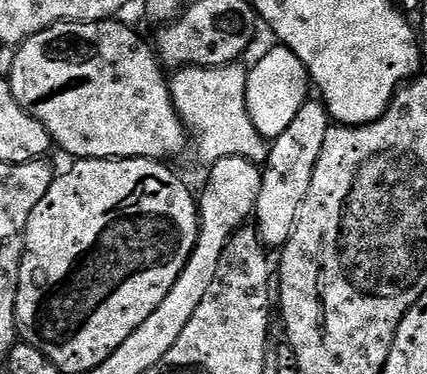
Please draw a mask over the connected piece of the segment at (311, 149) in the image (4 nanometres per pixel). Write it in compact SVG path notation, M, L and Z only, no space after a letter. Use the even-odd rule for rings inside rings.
M307 98L306 103L292 117L292 125L284 129L269 144L268 154L262 171L262 184L258 200L252 216L262 242L270 249L281 249L292 237L296 221L300 217L300 209L308 197L308 185L312 185L312 173L316 163L320 161L320 149L324 149L324 137L328 137L328 129L332 120L326 112L326 104L321 98Z

